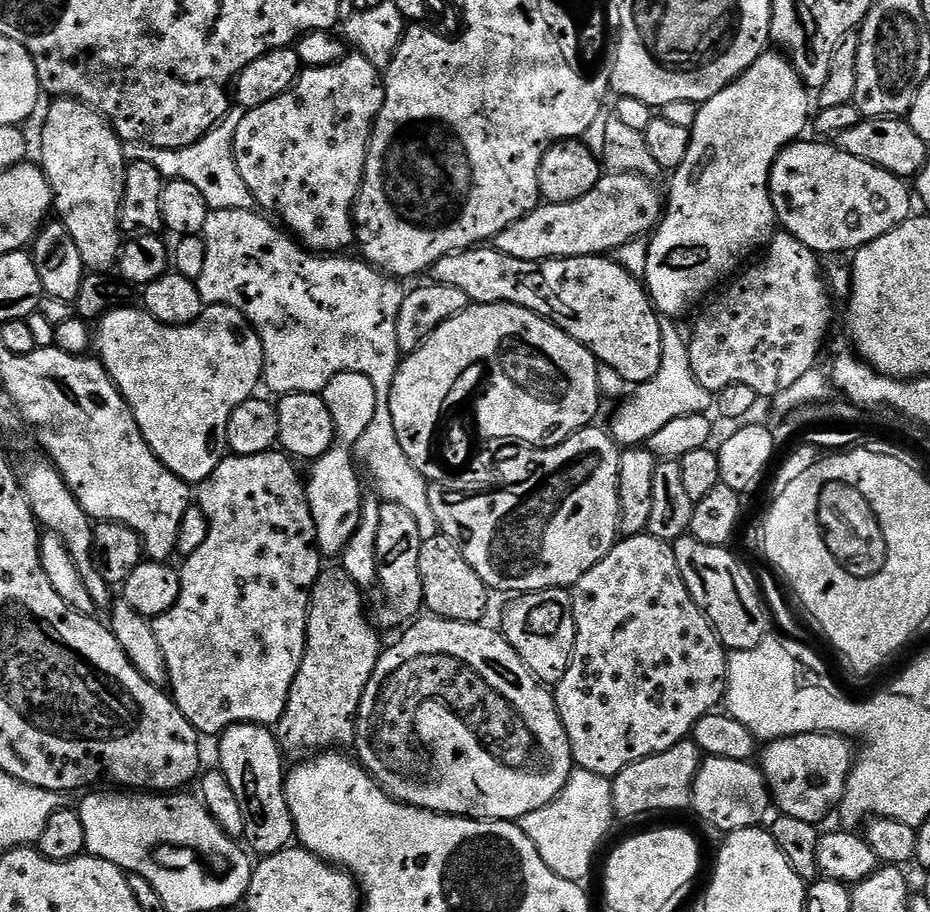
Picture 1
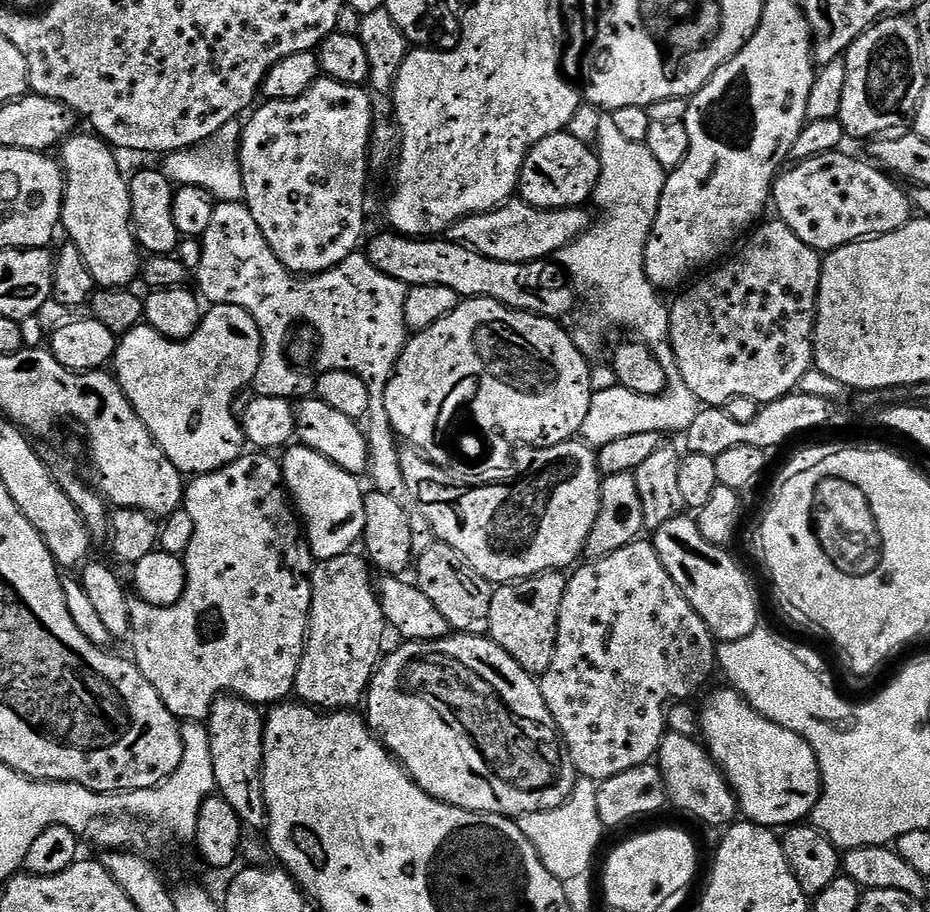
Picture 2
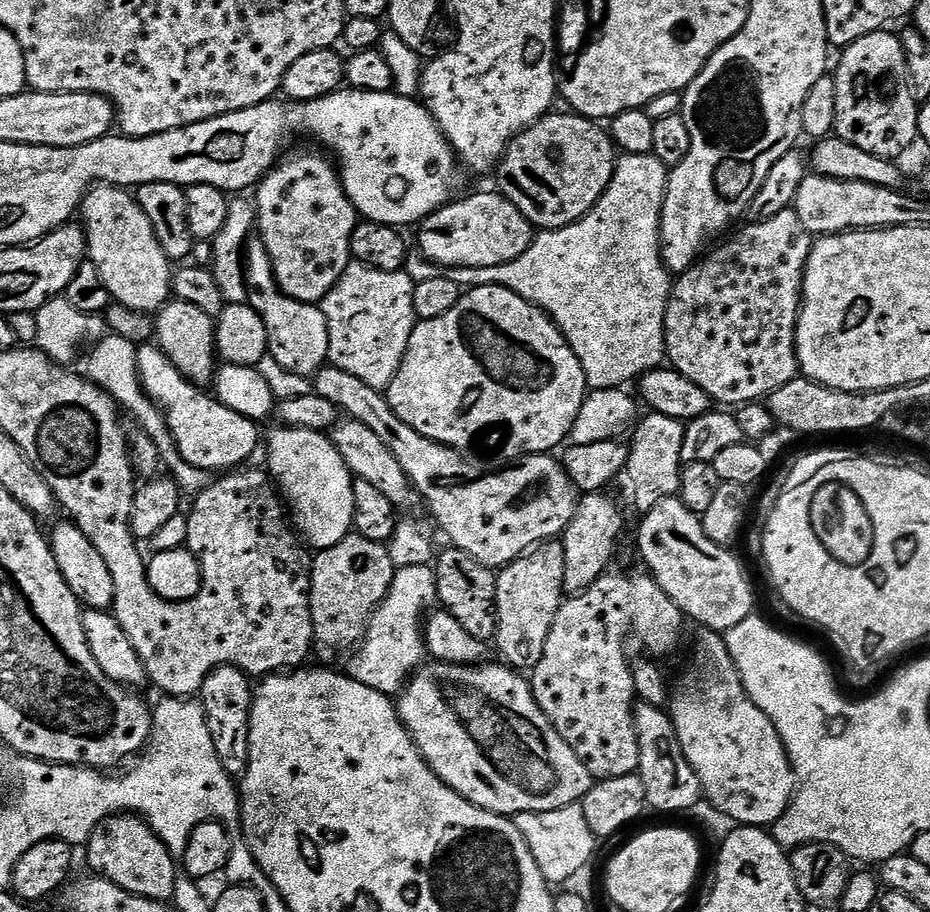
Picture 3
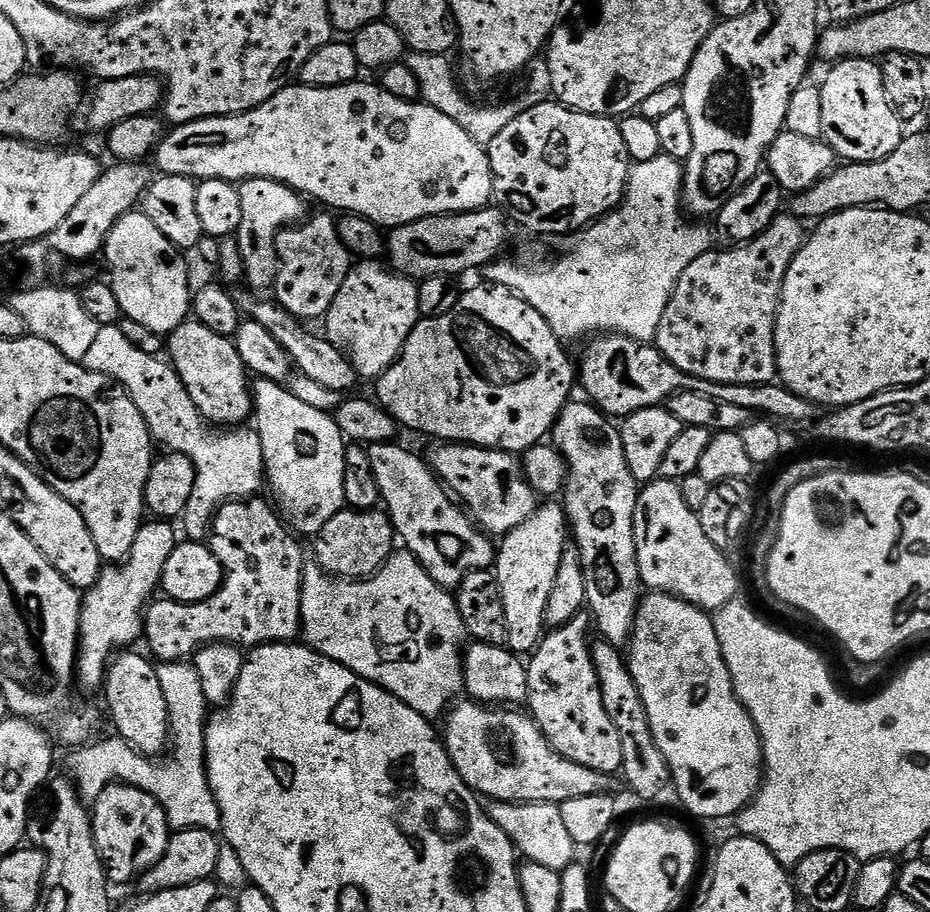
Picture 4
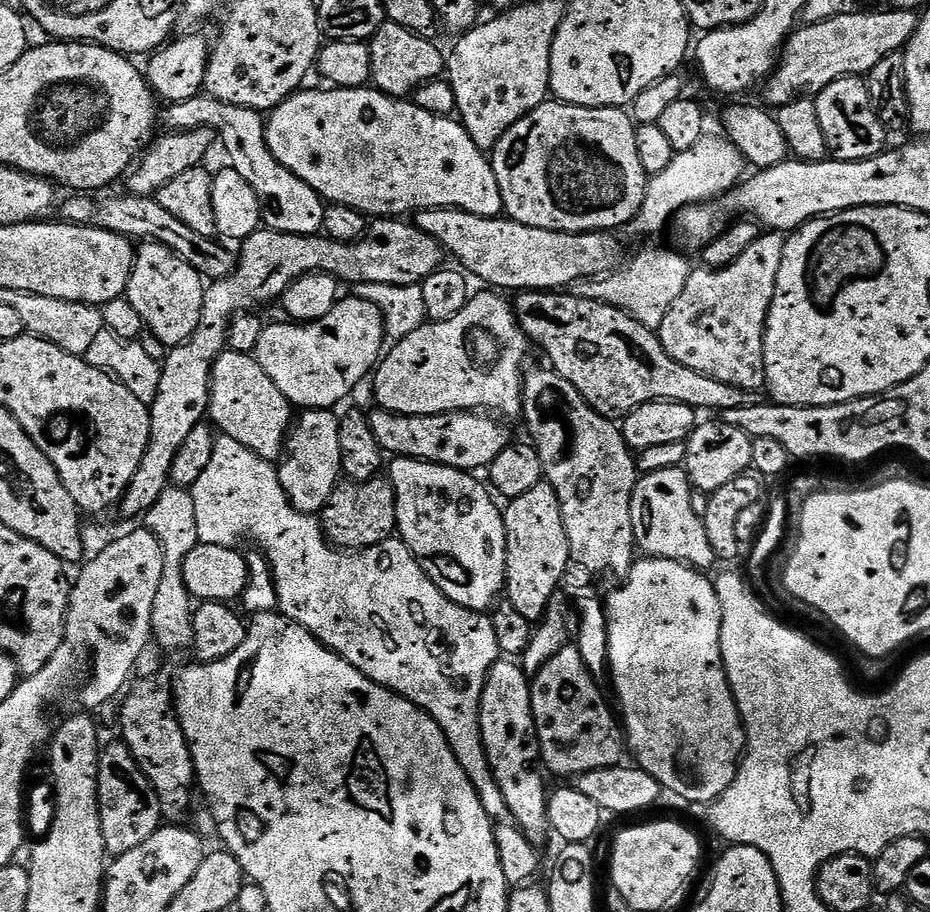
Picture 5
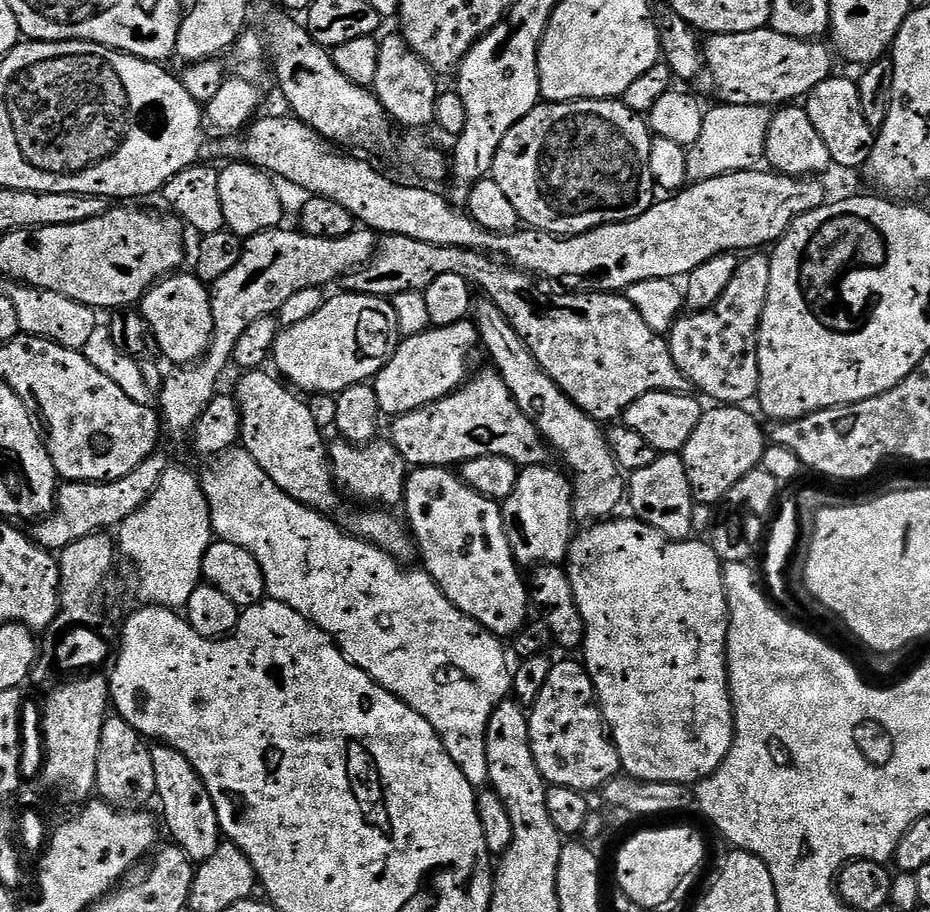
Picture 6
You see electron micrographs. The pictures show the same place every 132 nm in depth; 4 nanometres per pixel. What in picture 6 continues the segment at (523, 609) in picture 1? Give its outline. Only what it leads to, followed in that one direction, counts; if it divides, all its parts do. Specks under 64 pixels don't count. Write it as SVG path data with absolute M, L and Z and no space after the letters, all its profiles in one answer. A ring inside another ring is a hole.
M535 464L520 468L514 490L510 490L502 502L506 538L516 563L521 566L539 566L543 563L563 565L568 559L568 547L574 535L572 481L559 467L552 467Z

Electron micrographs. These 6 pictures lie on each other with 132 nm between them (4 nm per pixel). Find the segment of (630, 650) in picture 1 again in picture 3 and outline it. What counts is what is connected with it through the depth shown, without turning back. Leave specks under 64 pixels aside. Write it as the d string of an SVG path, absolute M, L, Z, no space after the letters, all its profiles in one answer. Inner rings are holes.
M609 570L586 590L569 595L560 605L554 626L550 626L550 638L546 638L546 650L542 650L538 666L530 672L532 693L542 714L550 718L550 726L558 730L562 742L578 754L578 762L582 762L582 766L586 766L597 781L630 776L638 769L638 738L632 717L637 699L630 655L624 649L624 639L633 628L653 652L649 653L661 658L670 655L679 646L680 635L686 625L684 611L668 597L666 590L662 590L651 575L640 572Z

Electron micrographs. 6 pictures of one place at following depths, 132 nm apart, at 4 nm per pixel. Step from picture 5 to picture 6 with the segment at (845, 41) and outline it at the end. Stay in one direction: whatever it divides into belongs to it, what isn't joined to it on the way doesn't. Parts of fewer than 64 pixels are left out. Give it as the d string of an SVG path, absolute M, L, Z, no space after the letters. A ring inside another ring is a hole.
M765 26L745 32L717 32L707 37L702 49L707 75L712 75L712 80L720 91L719 99L723 103L772 110L777 106L788 106L793 102L803 101L820 83L833 75L833 49L827 43L820 43L824 42L819 39L798 40L793 36L778 34L770 26Z

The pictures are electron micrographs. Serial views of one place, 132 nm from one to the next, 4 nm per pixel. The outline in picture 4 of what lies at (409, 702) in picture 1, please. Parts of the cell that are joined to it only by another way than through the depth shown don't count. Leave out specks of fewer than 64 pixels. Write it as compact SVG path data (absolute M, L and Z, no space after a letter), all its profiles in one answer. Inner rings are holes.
M464 698L451 705L444 722L442 739L448 757L469 788L481 797L489 796L489 801L561 805L570 798L613 791L613 777L609 773L590 770L578 766L578 762L570 762L570 758L562 758L550 746L536 721L523 711L508 706L485 706Z

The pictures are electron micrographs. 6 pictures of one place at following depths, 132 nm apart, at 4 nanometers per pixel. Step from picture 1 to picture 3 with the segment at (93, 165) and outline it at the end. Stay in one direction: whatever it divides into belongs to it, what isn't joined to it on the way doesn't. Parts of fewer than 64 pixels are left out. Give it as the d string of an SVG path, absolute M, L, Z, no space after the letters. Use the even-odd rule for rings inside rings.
M97 184L84 195L82 216L83 212L82 227L88 238L87 259L98 270L98 274L102 274L106 290L111 294L113 301L138 312L149 314L159 312L173 295L174 264L162 250L154 234L154 226L150 226L150 218L146 218L135 195L112 184Z

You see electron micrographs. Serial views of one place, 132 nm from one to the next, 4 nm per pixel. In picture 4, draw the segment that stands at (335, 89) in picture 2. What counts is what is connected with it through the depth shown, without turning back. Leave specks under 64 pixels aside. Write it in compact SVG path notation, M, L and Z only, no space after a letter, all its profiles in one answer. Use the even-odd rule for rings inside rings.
M309 215L303 223L285 228L275 236L275 247L280 268L274 287L274 299L277 304L295 316L301 322L327 317L342 282L350 274L354 257L346 250L338 234L338 220L335 215ZM333 216L333 217L332 217Z

